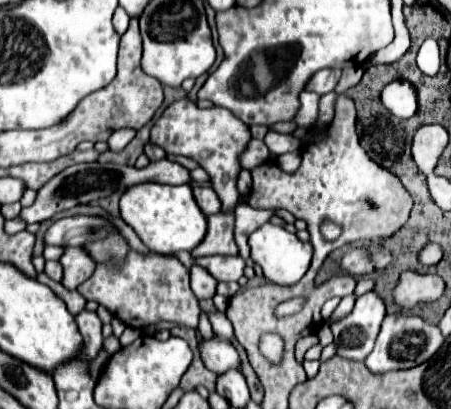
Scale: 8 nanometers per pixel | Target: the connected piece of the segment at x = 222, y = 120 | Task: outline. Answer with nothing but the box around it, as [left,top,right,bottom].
[151,97,251,213]

